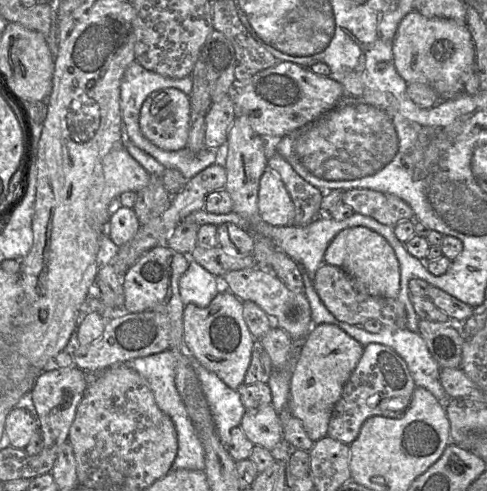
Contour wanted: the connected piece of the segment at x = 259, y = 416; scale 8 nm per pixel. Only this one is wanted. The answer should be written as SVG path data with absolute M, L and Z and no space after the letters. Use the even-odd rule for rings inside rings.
M272 404L260 406L256 410L246 410L240 427L254 445L270 451L284 440L279 414Z

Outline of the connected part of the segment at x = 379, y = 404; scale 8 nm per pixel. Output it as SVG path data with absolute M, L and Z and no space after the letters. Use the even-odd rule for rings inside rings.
M378 343L364 346L363 354L333 408L327 436L350 445L368 418L384 417L387 409L406 412L415 388L406 362L395 350Z

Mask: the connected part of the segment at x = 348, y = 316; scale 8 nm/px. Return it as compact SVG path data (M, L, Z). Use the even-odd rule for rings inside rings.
M324 262L315 273L312 281L321 301L337 320L361 326L368 319L377 319L384 327L406 328L405 306L397 298L385 298L358 292L354 288L351 278L342 268Z

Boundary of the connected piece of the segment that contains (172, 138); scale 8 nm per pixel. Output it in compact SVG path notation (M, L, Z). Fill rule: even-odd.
M175 88L152 92L142 104L139 116L139 128L142 135L158 148L166 151L178 151L187 147L191 103L188 95Z

